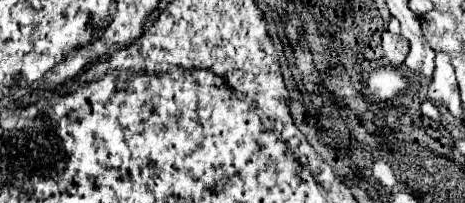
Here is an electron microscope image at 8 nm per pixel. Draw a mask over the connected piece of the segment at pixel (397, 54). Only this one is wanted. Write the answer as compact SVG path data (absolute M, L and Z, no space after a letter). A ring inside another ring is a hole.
M388 30L382 34L382 48L386 58L390 60L392 66L400 66L404 62L404 58L408 56L410 44L406 38L402 38L400 34L390 34Z

